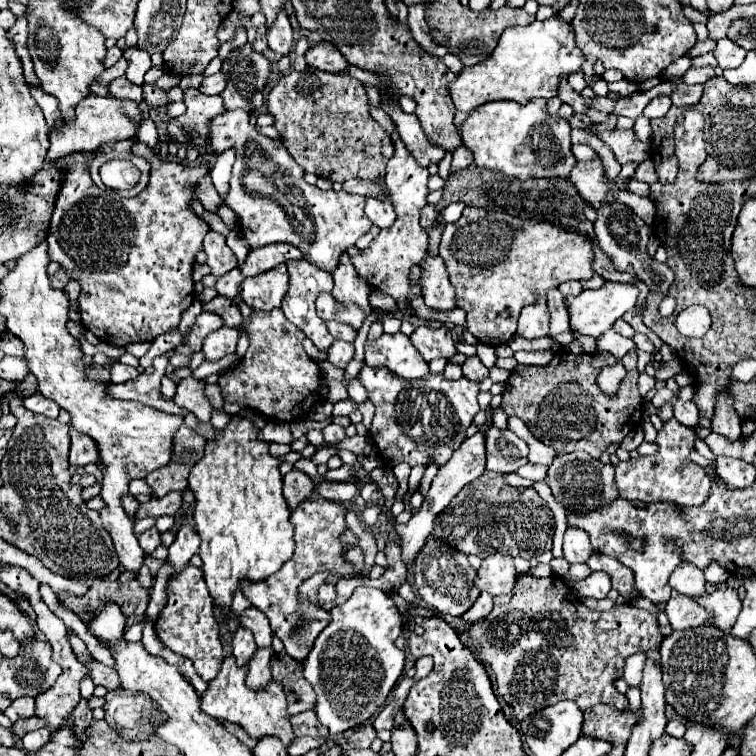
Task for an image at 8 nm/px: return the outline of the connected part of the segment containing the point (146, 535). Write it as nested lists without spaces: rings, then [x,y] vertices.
[[[150,527],[148,531],[144,531],[144,533],[138,537],[138,541],[140,541],[140,547],[144,549],[146,555],[150,555],[158,545],[162,545],[162,539],[160,539],[160,533],[158,533],[156,527]]]

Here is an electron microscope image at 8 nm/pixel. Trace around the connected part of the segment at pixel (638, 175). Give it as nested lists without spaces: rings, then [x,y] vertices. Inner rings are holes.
[[[648,159],[641,163],[635,172],[633,179],[648,183],[649,185],[658,181],[658,176],[655,174],[653,159]]]

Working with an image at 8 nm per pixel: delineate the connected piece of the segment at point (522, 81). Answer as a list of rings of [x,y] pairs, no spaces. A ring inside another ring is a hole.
[[[558,17],[534,21],[524,27],[508,27],[488,59],[472,67],[464,67],[458,73],[456,81],[450,83],[450,97],[456,109],[464,113],[498,99],[512,99],[518,103],[528,103],[534,97],[550,99],[558,91],[558,81],[574,71],[580,71],[582,61],[584,55],[574,41],[572,27]]]

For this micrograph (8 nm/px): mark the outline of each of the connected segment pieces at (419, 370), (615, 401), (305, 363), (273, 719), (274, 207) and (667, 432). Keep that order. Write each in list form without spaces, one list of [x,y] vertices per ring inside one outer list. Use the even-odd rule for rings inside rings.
[[[404,333],[380,335],[376,341],[366,341],[368,365],[384,365],[392,373],[404,379],[424,379],[428,375],[428,363],[416,353],[414,345]]]
[[[630,351],[622,357],[626,367],[626,377],[622,379],[616,395],[606,395],[598,387],[598,375],[606,365],[612,365],[616,359],[612,353],[556,353],[548,365],[518,365],[506,389],[502,393],[502,409],[506,415],[520,417],[534,437],[544,445],[552,447],[556,453],[586,451],[592,457],[600,457],[610,443],[620,443],[628,433],[636,431],[642,423],[642,397],[638,393],[638,369],[636,369],[636,351]]]
[[[236,299],[236,303],[244,315],[242,327],[250,333],[250,347],[242,357],[242,363],[228,369],[218,379],[224,401],[246,405],[258,413],[262,411],[262,415],[272,419],[284,419],[284,415],[288,415],[288,419],[298,419],[306,415],[316,403],[316,393],[320,389],[320,367],[302,347],[302,339],[306,335],[290,323],[280,309],[258,313],[248,309],[242,299]],[[248,315],[252,317],[250,321]]]
[[[232,655],[226,657],[216,679],[212,679],[208,683],[210,685],[208,691],[204,695],[200,695],[204,713],[208,713],[210,717],[220,719],[220,721],[232,721],[232,723],[240,725],[256,741],[262,737],[274,735],[284,743],[284,747],[290,747],[290,743],[294,739],[294,731],[290,727],[288,713],[286,713],[284,689],[280,685],[276,685],[276,681],[272,681],[272,685],[268,685],[268,689],[264,689],[264,693],[252,693],[252,689],[248,689],[244,685],[244,679],[246,679],[246,669],[240,669]]]
[[[232,109],[216,115],[210,123],[210,145],[214,153],[230,147],[236,149],[236,163],[232,167],[230,191],[224,203],[234,209],[240,219],[246,241],[250,247],[268,243],[288,243],[302,251],[304,259],[324,271],[338,267],[340,255],[346,253],[362,235],[372,227],[364,213],[364,199],[344,191],[322,191],[304,181],[304,169],[296,165],[292,155],[278,139],[270,139],[252,129],[244,109]]]
[[[674,417],[664,423],[664,427],[658,431],[658,451],[650,457],[638,457],[630,461],[620,461],[616,465],[616,483],[622,499],[628,501],[672,501],[682,507],[694,507],[702,505],[710,493],[710,477],[706,471],[690,461],[690,451],[694,449],[696,428],[686,427],[678,423]]]

